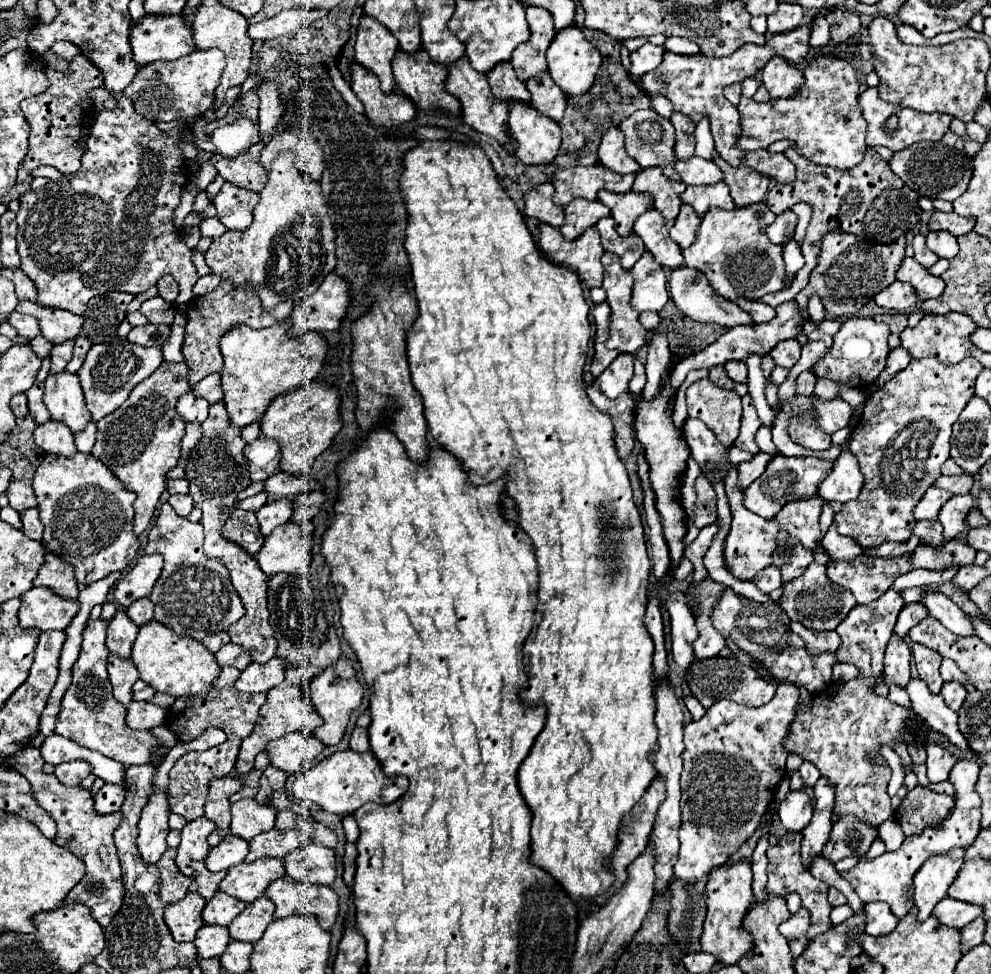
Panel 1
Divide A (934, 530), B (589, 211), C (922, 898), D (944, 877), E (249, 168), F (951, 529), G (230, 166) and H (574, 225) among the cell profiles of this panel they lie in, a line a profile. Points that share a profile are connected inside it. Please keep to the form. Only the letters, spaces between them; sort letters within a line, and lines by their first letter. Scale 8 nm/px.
A
B H
C D
E G
F

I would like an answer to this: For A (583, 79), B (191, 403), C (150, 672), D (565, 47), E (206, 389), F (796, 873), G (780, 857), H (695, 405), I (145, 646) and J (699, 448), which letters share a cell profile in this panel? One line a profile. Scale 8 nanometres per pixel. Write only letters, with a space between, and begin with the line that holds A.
A D
B
C I
E
F G
H
J

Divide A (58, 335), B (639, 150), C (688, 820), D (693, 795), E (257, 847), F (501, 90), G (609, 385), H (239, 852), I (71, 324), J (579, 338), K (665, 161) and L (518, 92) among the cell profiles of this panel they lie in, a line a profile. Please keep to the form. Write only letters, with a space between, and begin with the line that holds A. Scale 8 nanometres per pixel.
A I
B K
C D
E
F L
G
H
J

